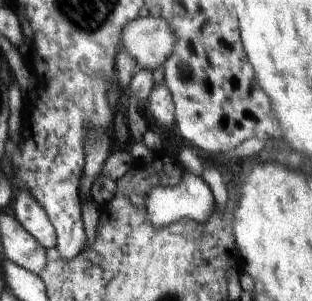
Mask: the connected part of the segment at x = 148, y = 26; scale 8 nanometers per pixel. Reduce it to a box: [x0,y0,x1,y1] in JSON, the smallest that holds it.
[120,16,176,72]

